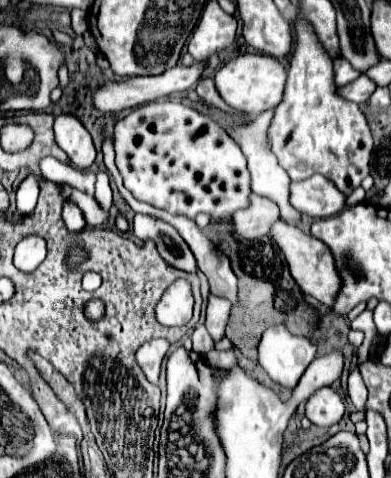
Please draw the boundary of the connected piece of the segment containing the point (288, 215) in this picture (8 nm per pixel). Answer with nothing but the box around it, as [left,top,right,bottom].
[226,111,302,225]

